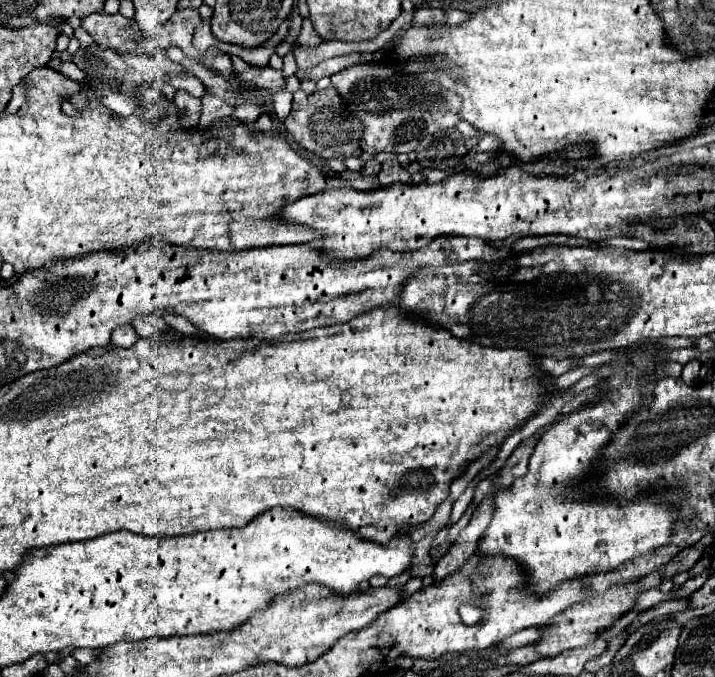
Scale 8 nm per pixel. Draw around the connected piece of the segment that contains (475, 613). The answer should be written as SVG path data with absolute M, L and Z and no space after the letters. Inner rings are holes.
M463 604L459 608L459 614L461 614L465 624L475 624L475 622L481 620L481 610L477 606L473 606L473 604Z

